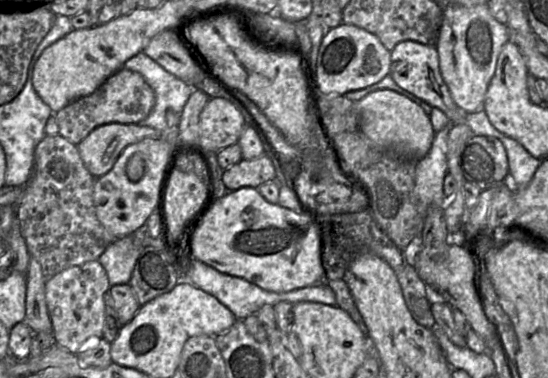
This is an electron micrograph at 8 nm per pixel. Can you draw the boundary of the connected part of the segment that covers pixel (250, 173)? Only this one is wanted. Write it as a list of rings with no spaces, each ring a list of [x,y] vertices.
[[[265,153],[253,160],[242,159],[223,173],[223,182],[229,191],[243,187],[258,188],[274,180],[276,180],[275,167],[271,158]]]

